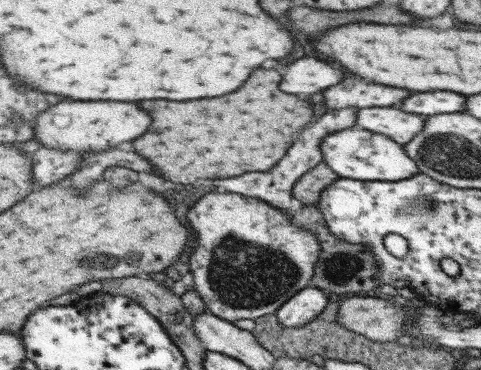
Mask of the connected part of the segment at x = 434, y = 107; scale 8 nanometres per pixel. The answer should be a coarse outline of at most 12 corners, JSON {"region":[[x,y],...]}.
{"region":[[413,93],[397,109],[415,115],[463,111],[465,95]]}

